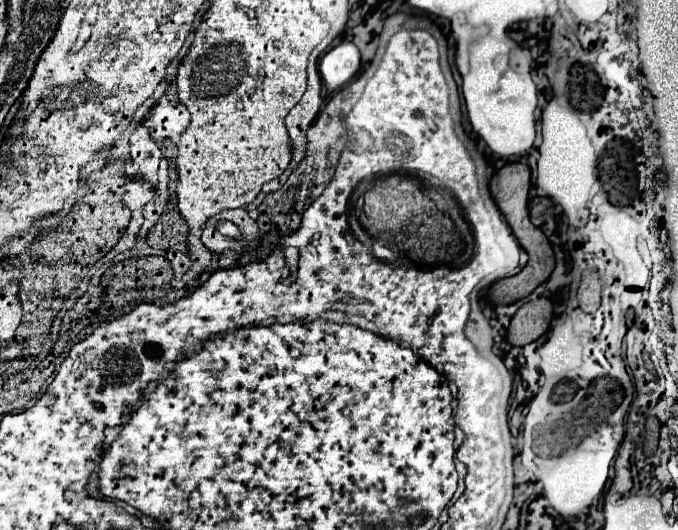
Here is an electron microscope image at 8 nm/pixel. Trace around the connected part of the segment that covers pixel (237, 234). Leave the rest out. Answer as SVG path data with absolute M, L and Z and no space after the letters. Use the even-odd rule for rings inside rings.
M218 222L218 232L230 240L238 240L242 238L242 232L240 228L234 224L234 222Z

